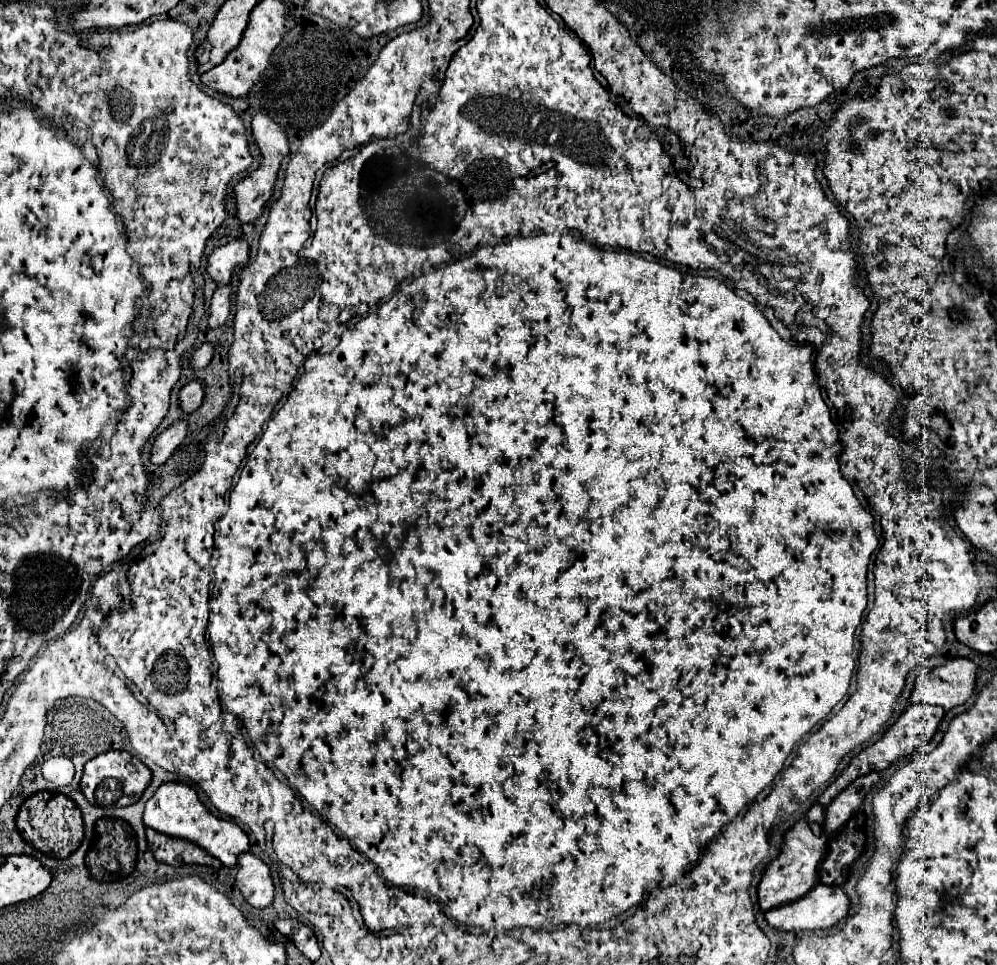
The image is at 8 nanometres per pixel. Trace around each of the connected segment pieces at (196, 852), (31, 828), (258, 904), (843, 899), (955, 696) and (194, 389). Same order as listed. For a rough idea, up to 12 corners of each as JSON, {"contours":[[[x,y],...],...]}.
{"contours":[[[147,828],[159,862],[171,866],[223,866],[197,844]],[[37,792],[17,814],[21,838],[53,858],[83,840],[71,798]],[[251,852],[239,856],[235,882],[253,908],[273,902],[269,866]],[[839,886],[767,910],[777,930],[831,928],[849,912]],[[953,658],[917,678],[913,704],[963,704],[977,666]],[[189,382],[179,392],[179,408],[195,412],[203,402],[203,386]]]}

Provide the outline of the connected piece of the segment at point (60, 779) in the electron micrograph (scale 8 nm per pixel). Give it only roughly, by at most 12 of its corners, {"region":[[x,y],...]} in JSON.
{"region":[[65,756],[43,762],[43,778],[57,788],[69,786],[75,774]]}

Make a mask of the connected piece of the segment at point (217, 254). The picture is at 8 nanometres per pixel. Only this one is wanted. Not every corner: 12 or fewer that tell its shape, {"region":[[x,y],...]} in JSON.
{"region":[[233,240],[215,248],[207,272],[229,284],[231,270],[249,260],[249,244]]}

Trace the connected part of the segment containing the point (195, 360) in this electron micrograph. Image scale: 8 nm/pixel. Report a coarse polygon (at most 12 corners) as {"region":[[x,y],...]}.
{"region":[[203,344],[193,352],[189,364],[201,370],[213,356],[213,344]]}

